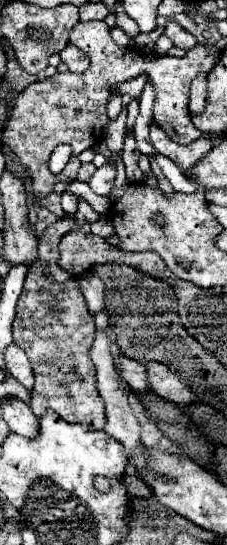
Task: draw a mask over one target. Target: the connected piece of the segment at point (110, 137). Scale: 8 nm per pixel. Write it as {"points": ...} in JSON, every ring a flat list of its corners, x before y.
{"points":[[123,110,119,118,115,122,109,122,105,128,103,142,113,154,122,154,123,140,125,140,125,118,127,118,127,110]]}

